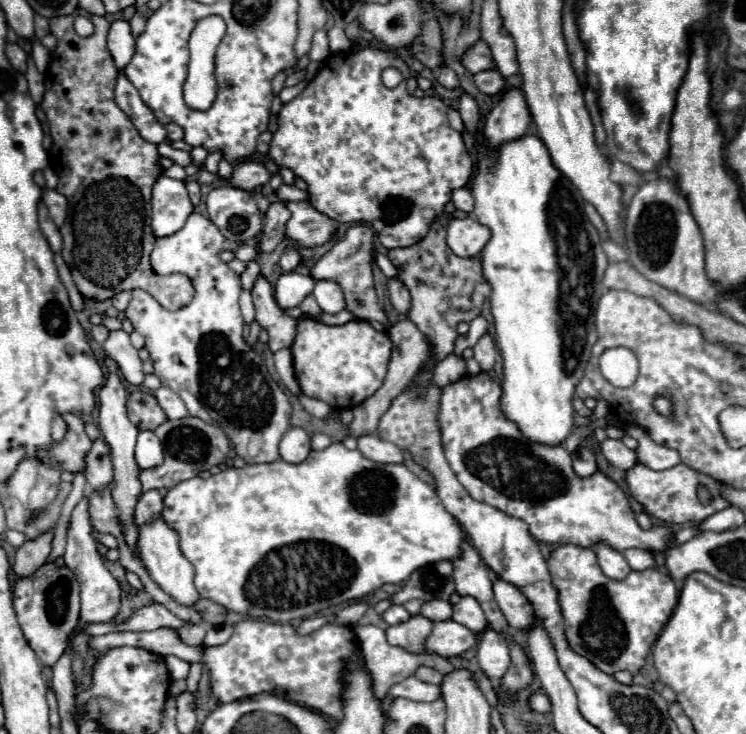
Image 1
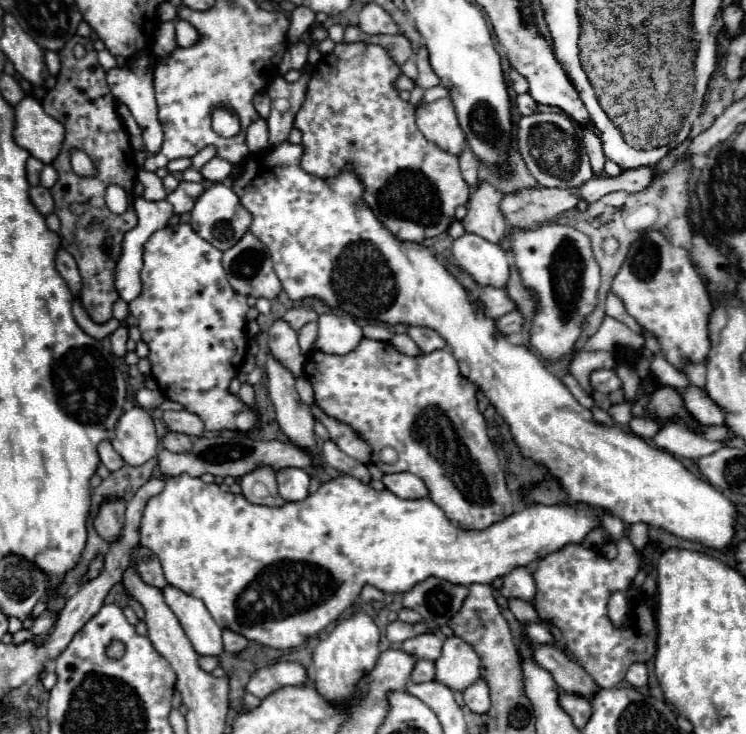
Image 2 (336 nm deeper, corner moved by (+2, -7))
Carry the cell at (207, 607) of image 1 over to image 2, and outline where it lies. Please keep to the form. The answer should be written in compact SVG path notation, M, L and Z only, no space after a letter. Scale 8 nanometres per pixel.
M223 629L223 645L225 645L227 651L239 653L241 649L247 647L247 639L243 635L237 635L237 633L229 631L229 629Z

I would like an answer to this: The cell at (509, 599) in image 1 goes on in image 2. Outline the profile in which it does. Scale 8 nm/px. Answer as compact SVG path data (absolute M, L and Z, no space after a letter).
M531 643L533 659L539 667L549 671L555 679L555 683L569 693L579 693L583 697L591 697L597 691L597 683L585 673L585 669L577 663L571 661L565 653L561 653L553 645L537 645Z

